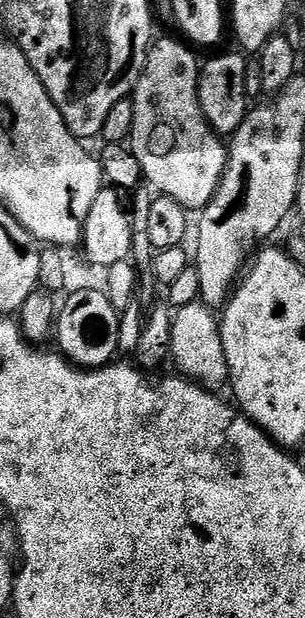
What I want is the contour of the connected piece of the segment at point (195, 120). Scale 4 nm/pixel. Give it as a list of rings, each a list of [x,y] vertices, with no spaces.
[[[158,37],[149,47],[145,70],[137,81],[137,88],[131,99],[134,106],[134,124],[131,135],[131,149],[139,160],[141,173],[146,183],[157,189],[158,195],[175,200],[190,212],[200,212],[215,196],[217,185],[225,171],[227,146],[220,142],[201,107],[199,97],[199,61],[188,50],[184,41]]]

